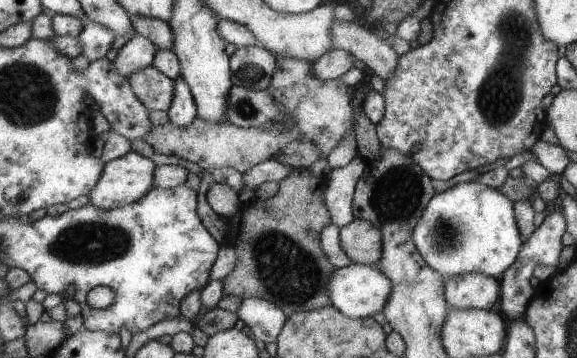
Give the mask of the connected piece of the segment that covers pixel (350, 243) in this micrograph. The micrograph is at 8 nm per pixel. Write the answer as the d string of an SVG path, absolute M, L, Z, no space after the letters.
M353 218L338 231L345 255L356 264L375 265L381 255L379 230L367 220Z

